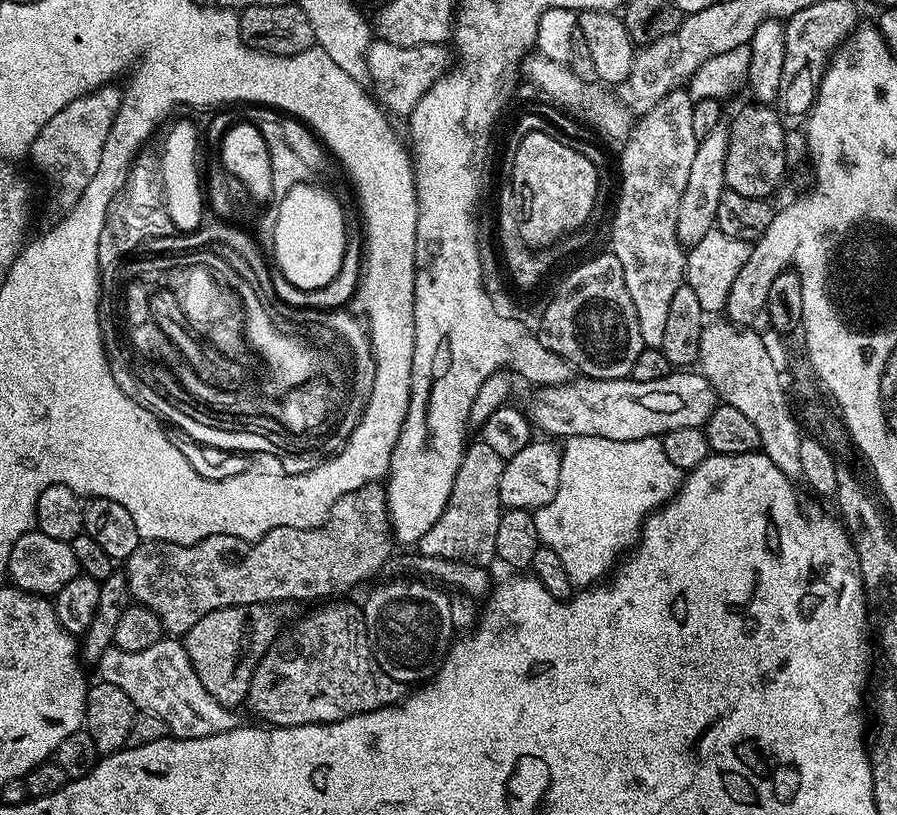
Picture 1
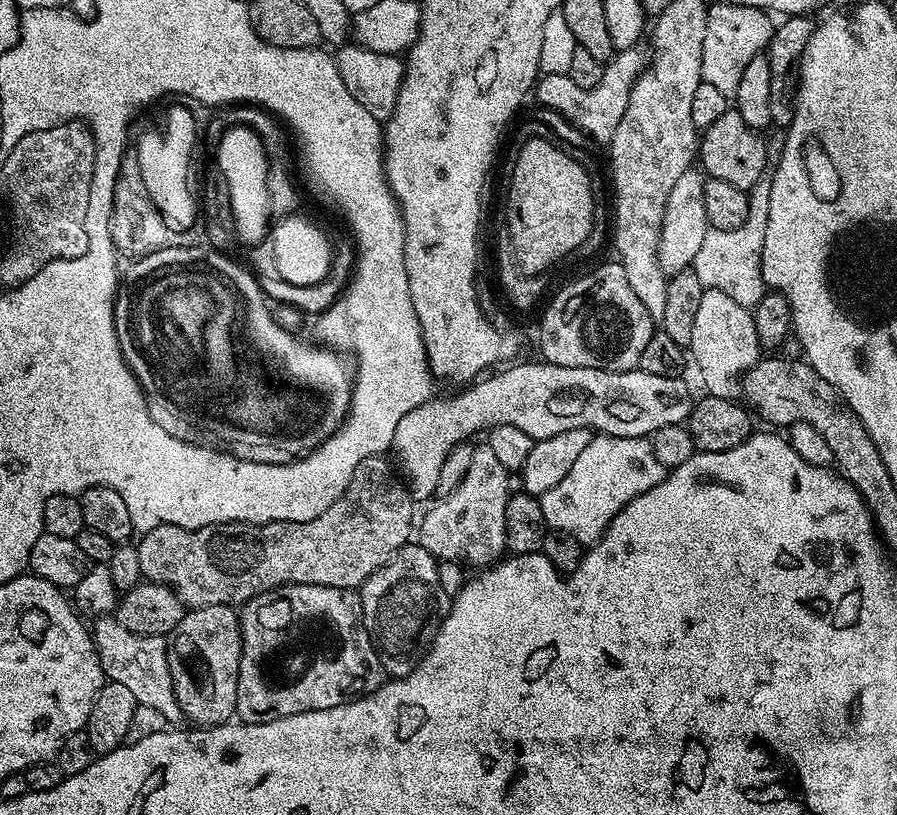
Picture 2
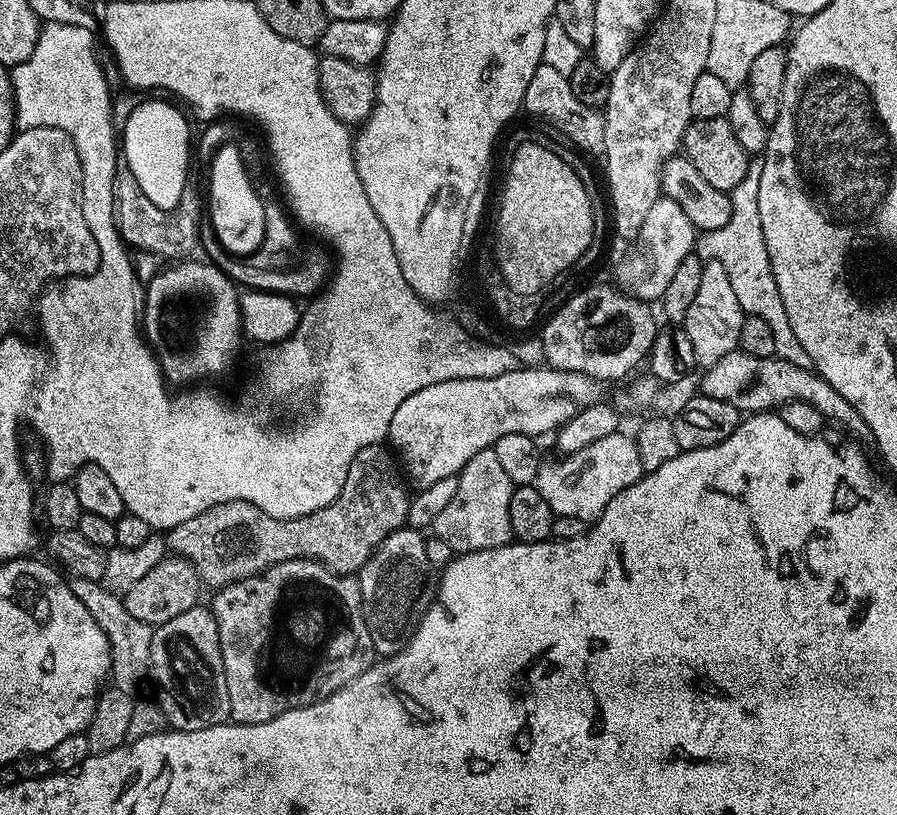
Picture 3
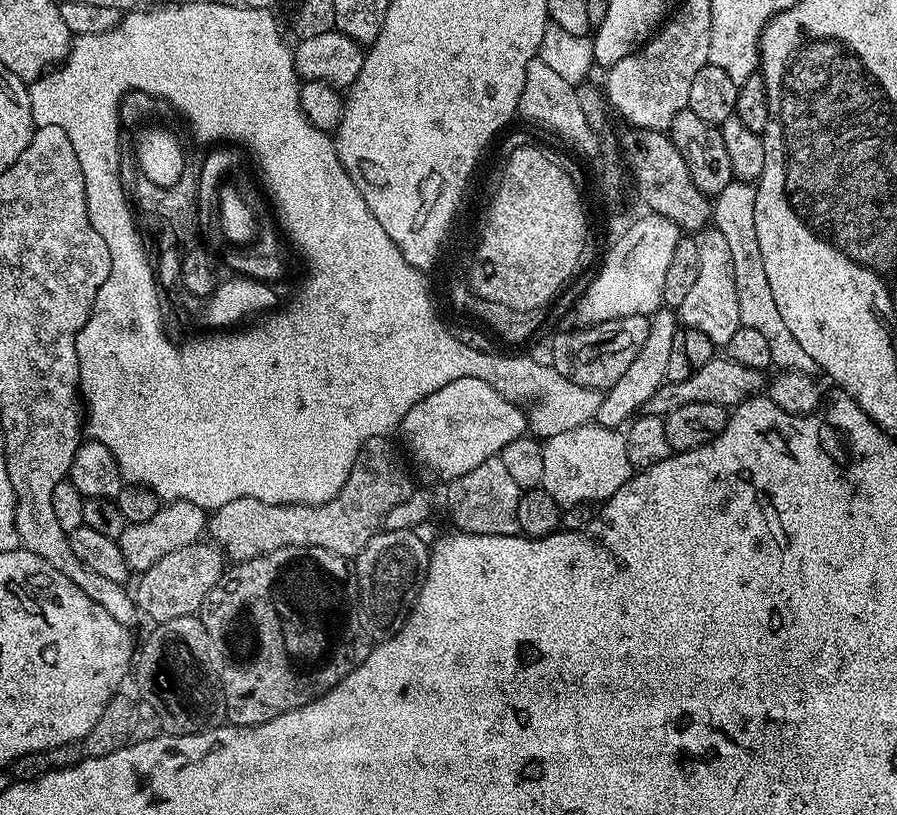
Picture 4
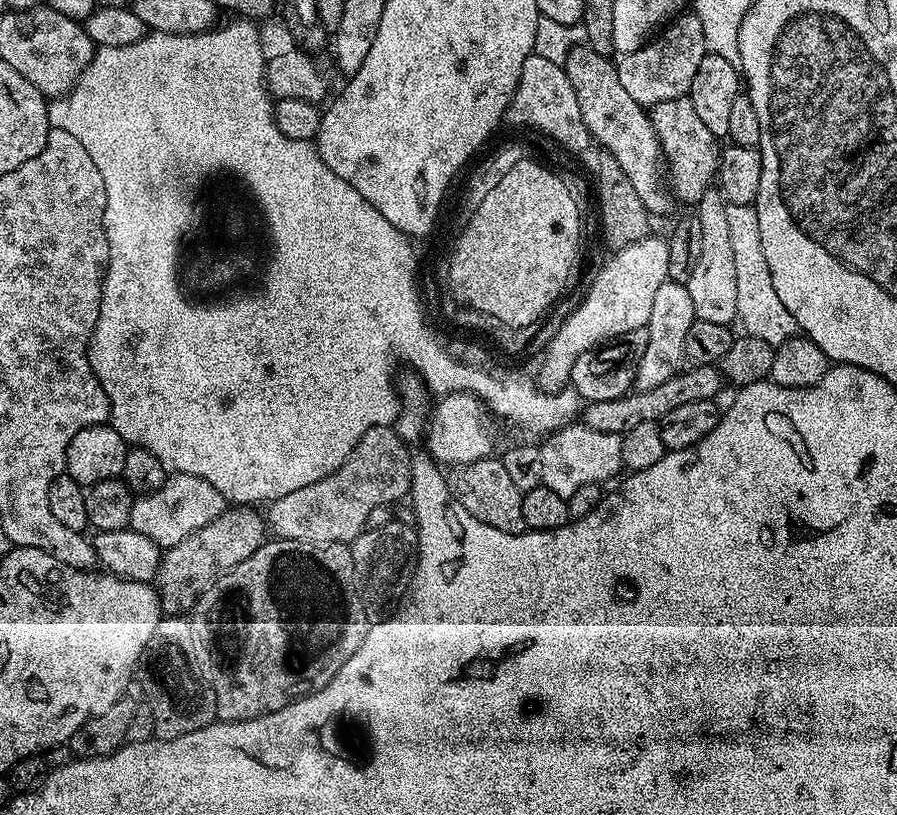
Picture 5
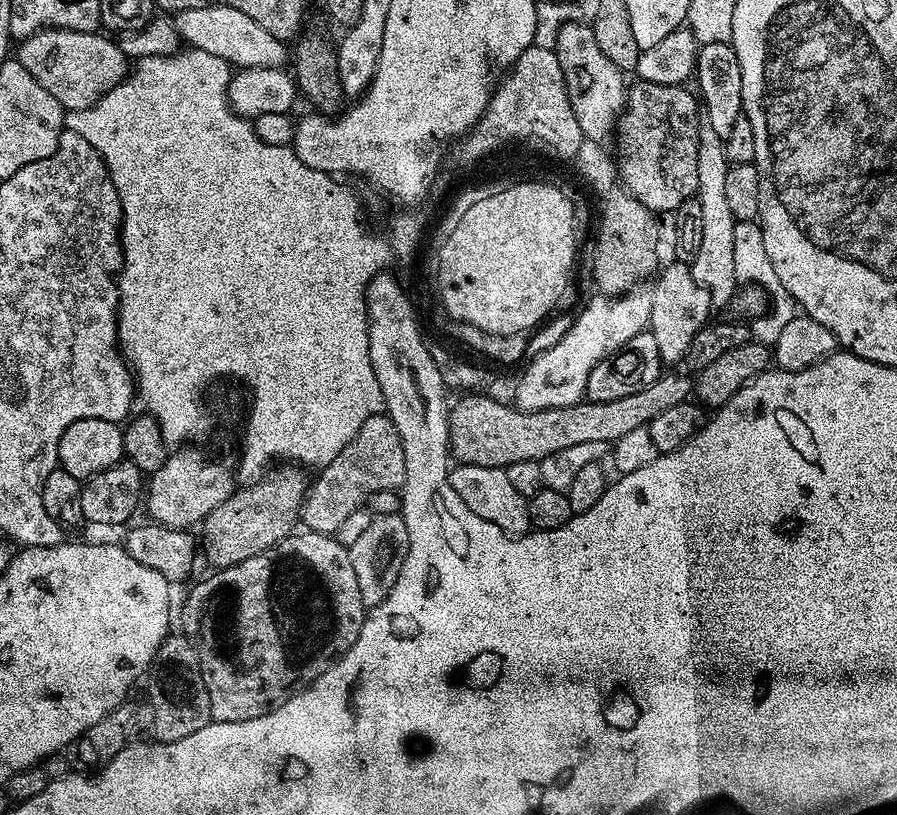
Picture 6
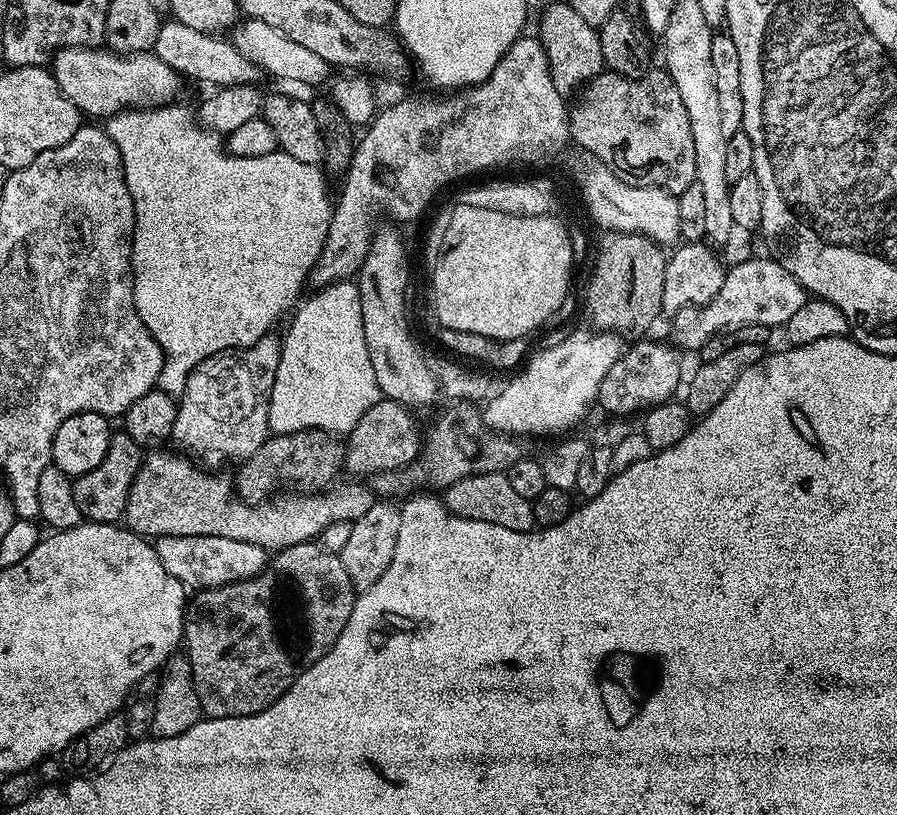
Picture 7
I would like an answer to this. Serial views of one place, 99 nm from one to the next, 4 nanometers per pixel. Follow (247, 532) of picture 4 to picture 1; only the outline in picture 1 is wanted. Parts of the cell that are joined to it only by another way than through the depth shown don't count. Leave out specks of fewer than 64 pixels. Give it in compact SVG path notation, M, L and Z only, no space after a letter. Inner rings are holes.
M379 483L366 484L359 488L358 490L350 490L350 494L342 494L342 498L338 498L338 502L334 502L334 506L330 510L330 514L328 517L322 521L318 527L316 528L295 528L294 526L278 526L274 530L270 530L269 532L262 537L261 540L255 541L255 543L251 544L247 540L243 540L242 538L234 538L230 534L214 534L210 538L202 538L202 542L194 542L193 544L175 544L174 542L162 542L161 540L145 540L136 549L134 550L134 554L130 554L126 561L126 575L128 577L128 586L129 586L129 594L131 599L135 601L139 607L148 608L151 612L156 614L156 617L162 622L162 626L164 627L165 633L168 634L183 634L190 630L190 626L194 626L194 622L198 622L198 618L202 618L207 614L207 612L213 612L214 610L218 610L219 608L229 608L230 606L242 606L243 604L274 604L277 602L285 602L284 600L316 600L312 602L320 602L325 598L335 597L337 594L335 592L340 592L343 588L352 588L355 584L360 584L363 580L368 580L372 575L375 574L376 571L379 570L380 567L383 566L384 563L388 560L388 555L392 552L392 544L394 545L394 537L392 535L392 525L388 518L388 493L385 491L383 487Z

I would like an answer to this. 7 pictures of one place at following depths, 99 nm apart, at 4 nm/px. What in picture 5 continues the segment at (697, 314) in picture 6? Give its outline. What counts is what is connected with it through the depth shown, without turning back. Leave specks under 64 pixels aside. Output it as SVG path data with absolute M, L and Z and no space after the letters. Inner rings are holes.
M664 280L662 286L658 286L657 292L654 293L646 329L646 350L638 362L635 391L654 390L654 386L666 382L666 378L674 378L674 374L685 367L686 333L690 331L690 326L695 320L694 304L690 302L687 284Z

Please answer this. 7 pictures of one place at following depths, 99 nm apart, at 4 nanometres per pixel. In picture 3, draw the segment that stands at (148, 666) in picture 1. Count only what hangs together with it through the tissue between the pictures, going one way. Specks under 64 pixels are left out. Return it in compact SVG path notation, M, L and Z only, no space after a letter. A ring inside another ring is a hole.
M95 580L71 581L72 593L90 610L90 618L102 626L102 634L106 634L110 646L110 658L112 659L111 679L121 688L131 689L132 684L142 681L148 674L150 662L150 638L152 637L153 625L146 622L138 622L130 610L126 610L123 599L117 593L105 588L103 583Z

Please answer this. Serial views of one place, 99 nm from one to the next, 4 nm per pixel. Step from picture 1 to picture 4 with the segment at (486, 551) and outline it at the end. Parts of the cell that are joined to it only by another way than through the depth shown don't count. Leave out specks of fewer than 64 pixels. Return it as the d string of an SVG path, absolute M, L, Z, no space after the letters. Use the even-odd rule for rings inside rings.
M499 456L486 458L479 466L474 466L470 474L451 481L448 488L448 508L452 511L452 520L457 529L474 534L494 534L495 536L519 536L518 498L522 489L513 476L506 471L506 466Z

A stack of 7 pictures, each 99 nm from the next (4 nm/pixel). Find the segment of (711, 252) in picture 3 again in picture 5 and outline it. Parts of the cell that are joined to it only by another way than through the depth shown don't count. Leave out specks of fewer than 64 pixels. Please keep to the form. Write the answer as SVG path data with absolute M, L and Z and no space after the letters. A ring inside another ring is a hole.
M726 203L726 219L728 220L730 243L734 253L734 271L738 285L738 314L736 320L743 331L754 338L762 338L762 342L785 344L797 335L796 319L782 306L782 298L778 298L778 290L774 290L774 278L770 278L770 266L766 266L766 253L762 251L762 233L758 226L758 214L751 204L734 206Z

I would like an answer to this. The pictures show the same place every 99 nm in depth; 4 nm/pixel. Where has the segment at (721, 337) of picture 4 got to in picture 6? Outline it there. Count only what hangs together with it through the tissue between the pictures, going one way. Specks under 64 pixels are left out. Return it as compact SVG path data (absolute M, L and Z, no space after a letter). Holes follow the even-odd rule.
M709 126L700 129L698 146L698 186L696 196L702 206L702 243L690 267L694 278L710 294L713 309L720 310L723 304L733 303L738 292L738 281L734 274L734 226L737 220L730 214L726 199L726 174L730 165L724 153L724 142Z

